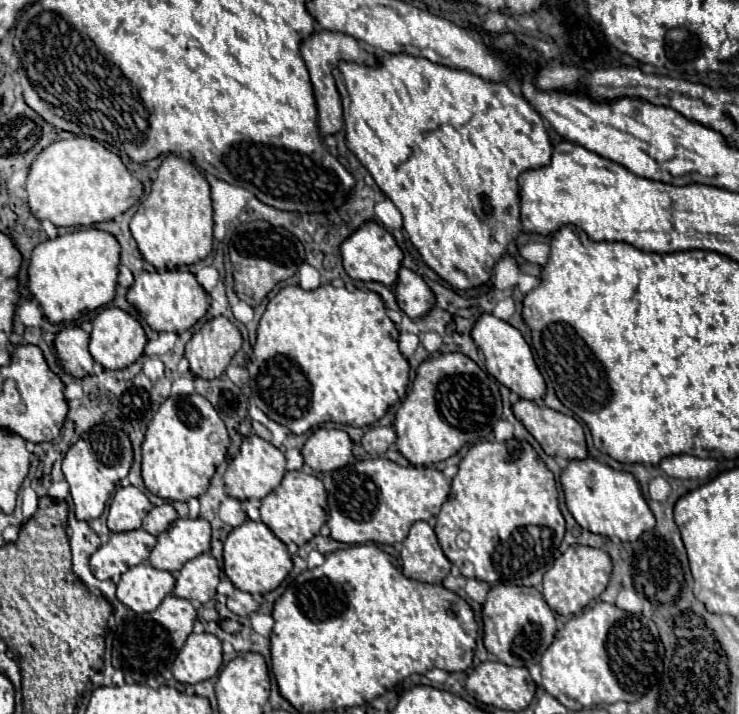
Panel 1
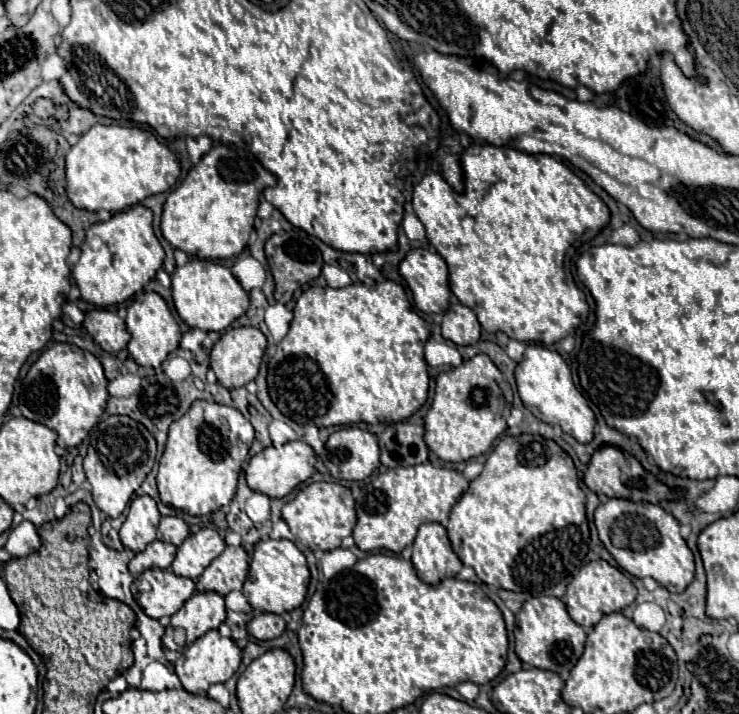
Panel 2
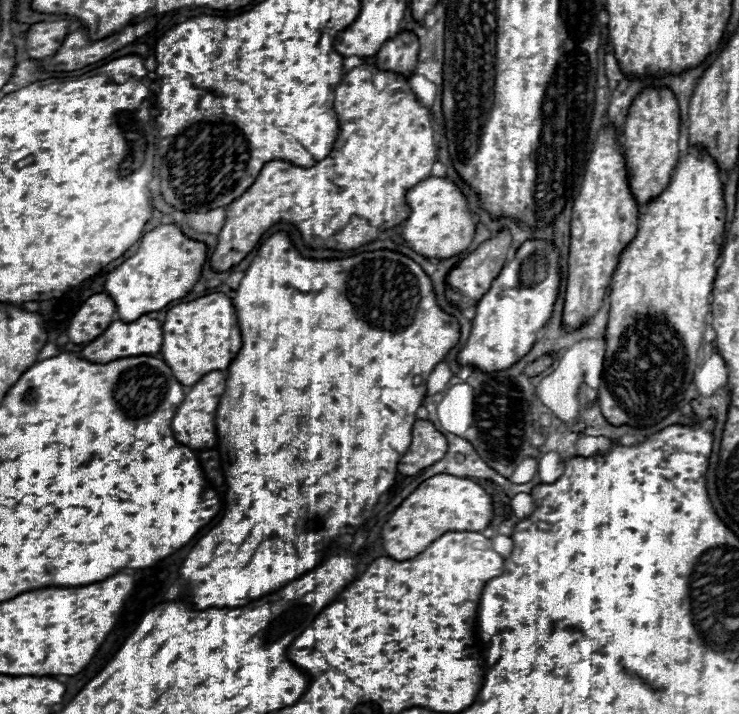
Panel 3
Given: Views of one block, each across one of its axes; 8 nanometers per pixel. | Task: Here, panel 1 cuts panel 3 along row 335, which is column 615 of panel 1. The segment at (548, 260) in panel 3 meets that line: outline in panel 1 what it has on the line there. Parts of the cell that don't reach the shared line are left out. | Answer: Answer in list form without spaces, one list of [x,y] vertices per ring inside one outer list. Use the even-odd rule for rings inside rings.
[[[592,458],[582,462],[572,460],[562,472],[560,482],[570,514],[588,532],[606,538],[620,538],[622,542],[636,542],[644,532],[650,532],[656,526],[654,514],[640,492],[638,480],[630,472],[614,470]]]

